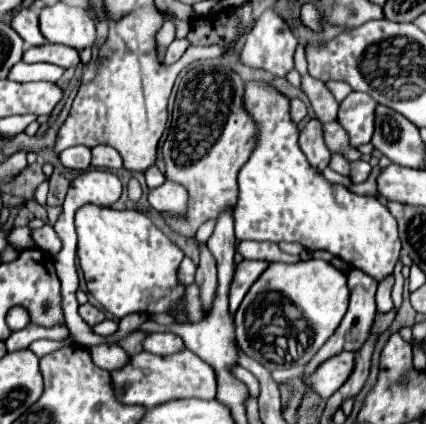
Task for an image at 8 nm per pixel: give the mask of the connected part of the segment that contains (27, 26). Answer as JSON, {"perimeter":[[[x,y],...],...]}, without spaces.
{"perimeter":[[[21,10],[13,16],[11,20],[11,28],[29,44],[29,46],[41,46],[45,44],[45,38],[39,32],[39,22],[37,16],[31,10]]]}

